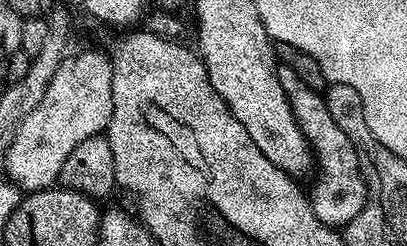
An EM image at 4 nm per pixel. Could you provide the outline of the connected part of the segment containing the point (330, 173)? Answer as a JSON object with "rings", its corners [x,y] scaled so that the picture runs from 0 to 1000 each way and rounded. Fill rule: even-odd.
{"rings":[[[681,260],[683,337],[693,337],[693,370],[708,378],[708,415],[727,472],[727,496],[754,557],[774,650],[786,671],[786,740],[762,776],[762,813],[771,874],[791,890],[791,907],[818,923],[843,923],[889,858],[904,805],[904,752],[894,740],[889,679],[880,663],[880,614],[870,614],[870,581],[850,565],[850,545],[821,500],[811,451],[801,435],[794,390],[779,366],[752,354],[742,321],[703,260]]]}

